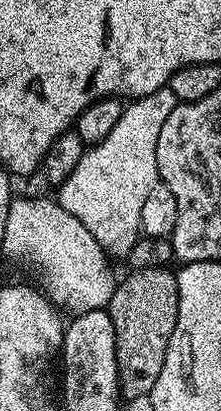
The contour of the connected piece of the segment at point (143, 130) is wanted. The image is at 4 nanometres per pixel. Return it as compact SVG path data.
M169 87L153 91L153 95L134 98L124 108L117 127L113 127L101 143L84 148L81 163L77 163L73 175L58 186L59 205L76 216L112 258L126 258L141 239L141 207L145 207L149 191L160 184L157 137L176 103Z

